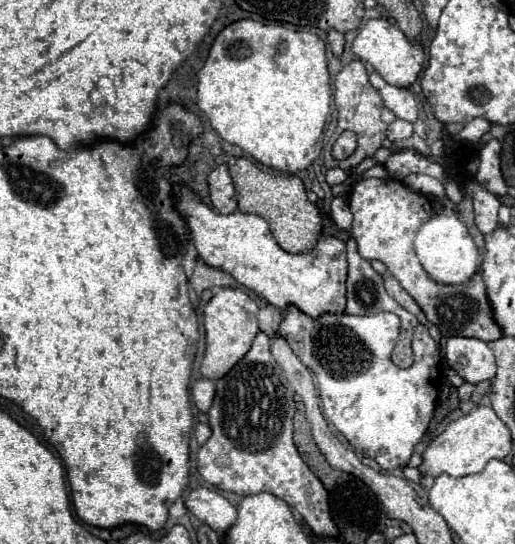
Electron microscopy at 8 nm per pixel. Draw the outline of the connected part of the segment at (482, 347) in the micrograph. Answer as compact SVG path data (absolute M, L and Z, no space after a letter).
M454 336L446 342L446 362L466 382L478 384L496 376L494 354L486 342L478 338Z

